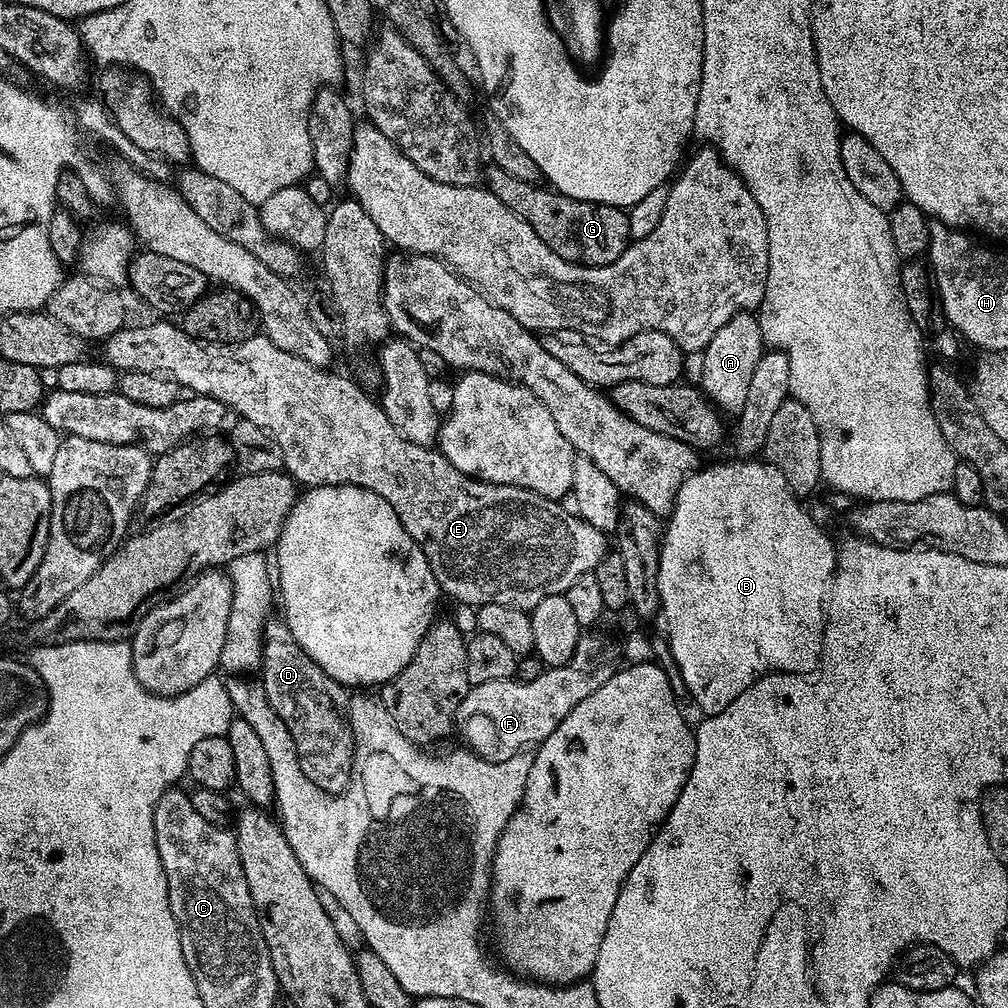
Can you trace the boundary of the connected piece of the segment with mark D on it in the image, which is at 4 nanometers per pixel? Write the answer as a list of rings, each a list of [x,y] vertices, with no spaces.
[[[280,618],[269,619],[264,625],[258,676],[270,706],[293,736],[303,773],[324,792],[343,792],[351,782],[352,756],[355,754],[355,738],[345,712],[345,685],[330,678],[322,666],[308,657]]]

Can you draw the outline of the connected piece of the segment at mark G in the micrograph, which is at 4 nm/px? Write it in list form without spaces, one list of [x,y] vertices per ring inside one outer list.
[[[495,166],[489,167],[489,172],[487,169],[486,187],[518,218],[525,220],[554,254],[572,264],[586,264],[589,268],[612,264],[629,246],[630,226],[625,209],[575,200],[551,187],[522,182]]]

